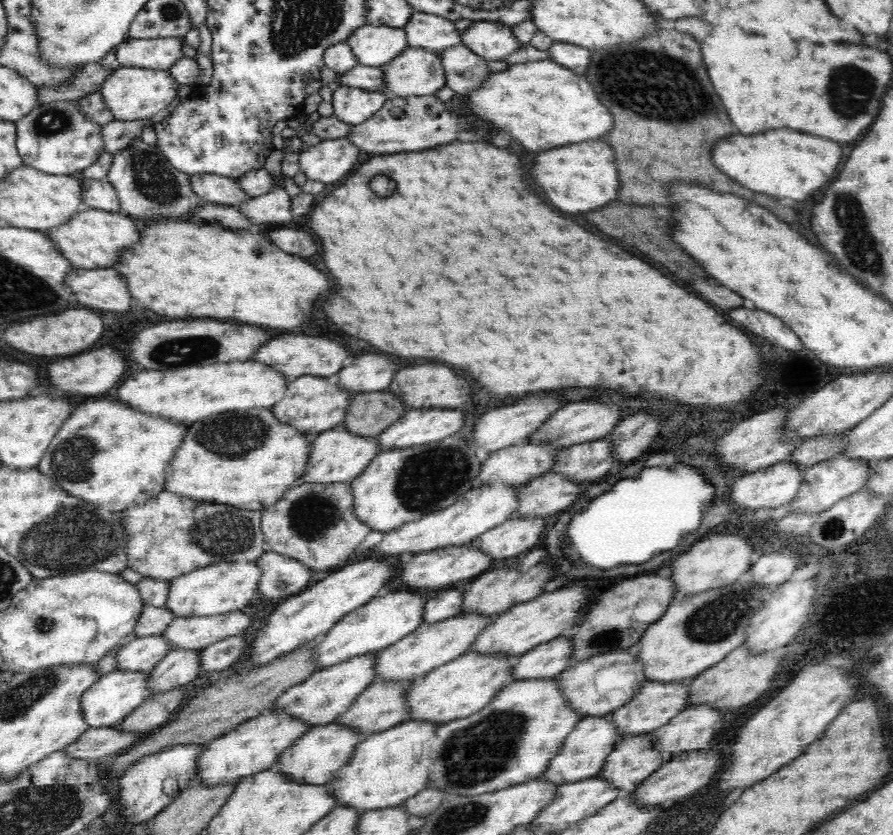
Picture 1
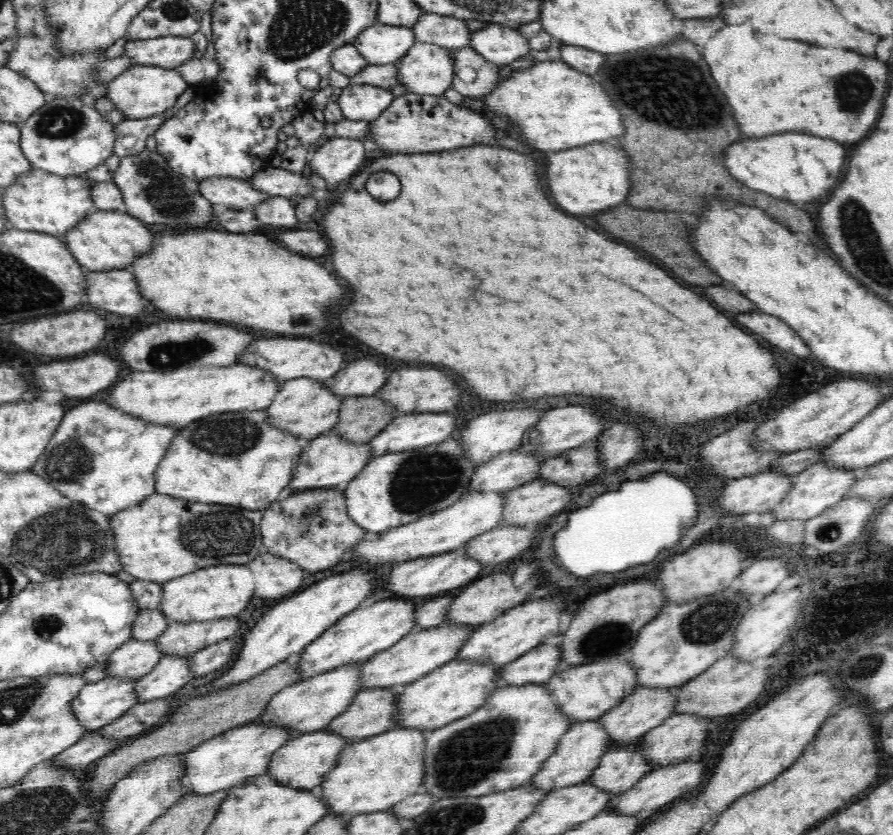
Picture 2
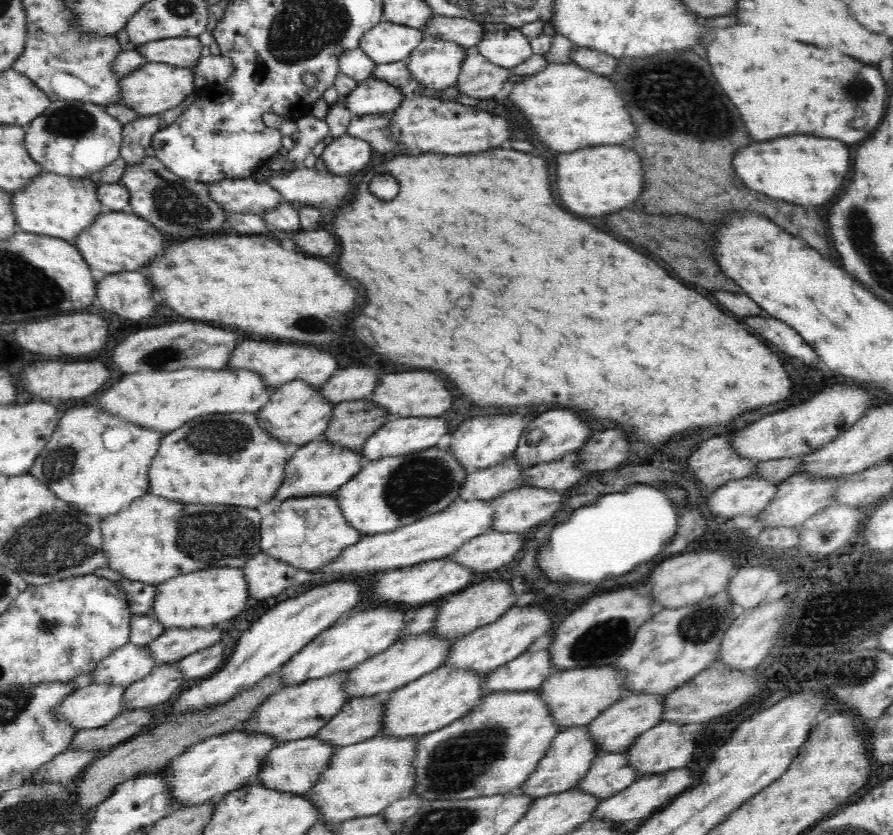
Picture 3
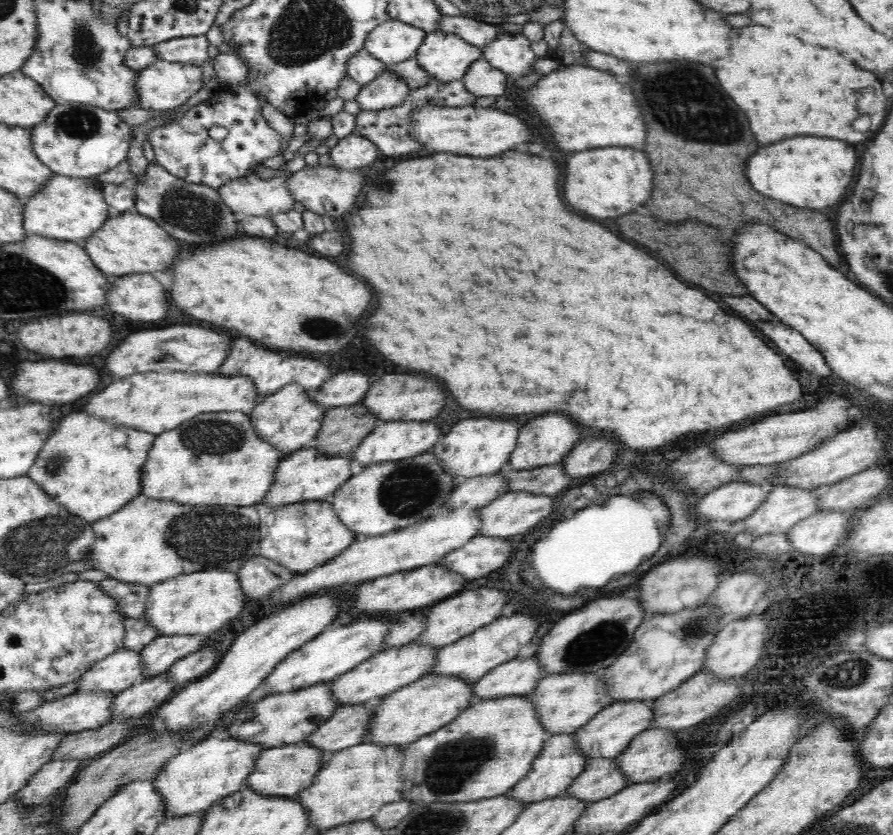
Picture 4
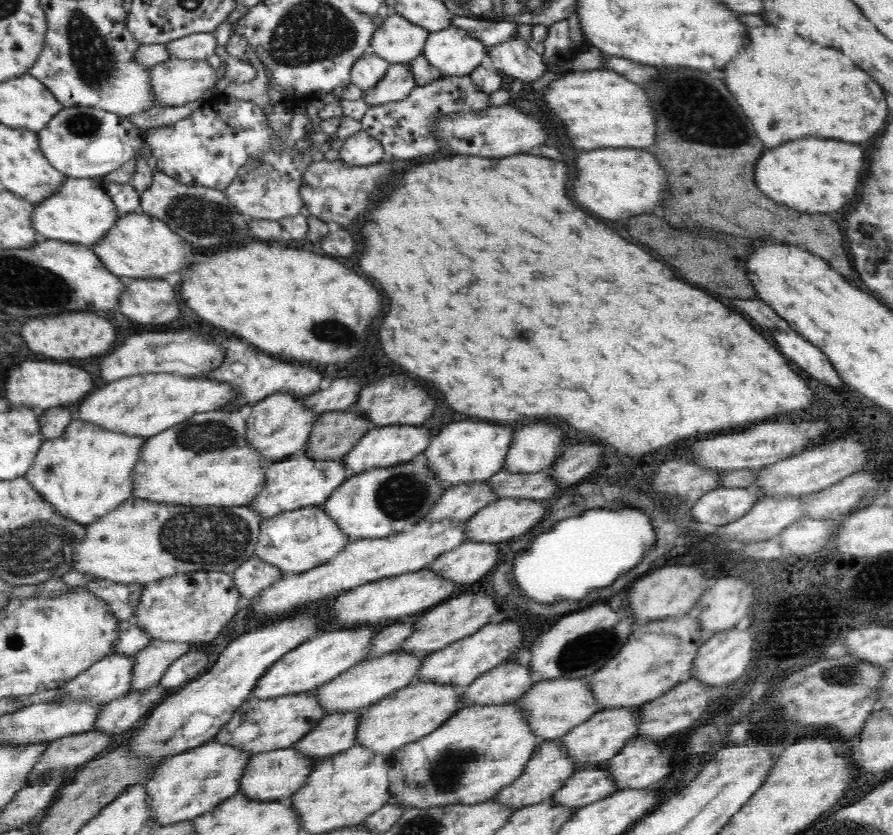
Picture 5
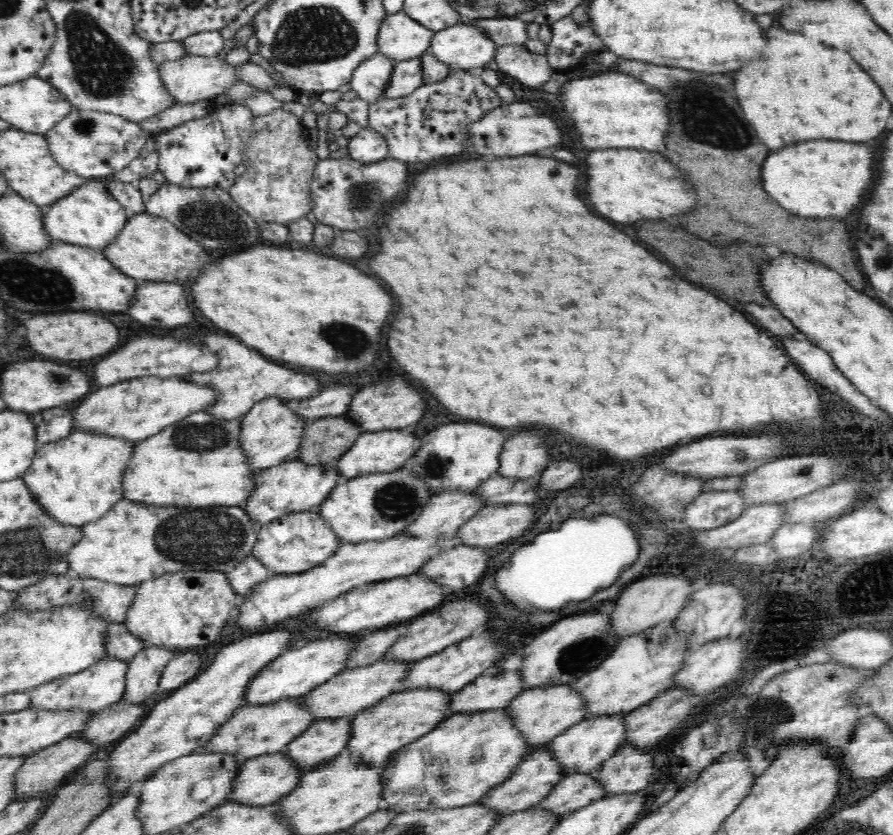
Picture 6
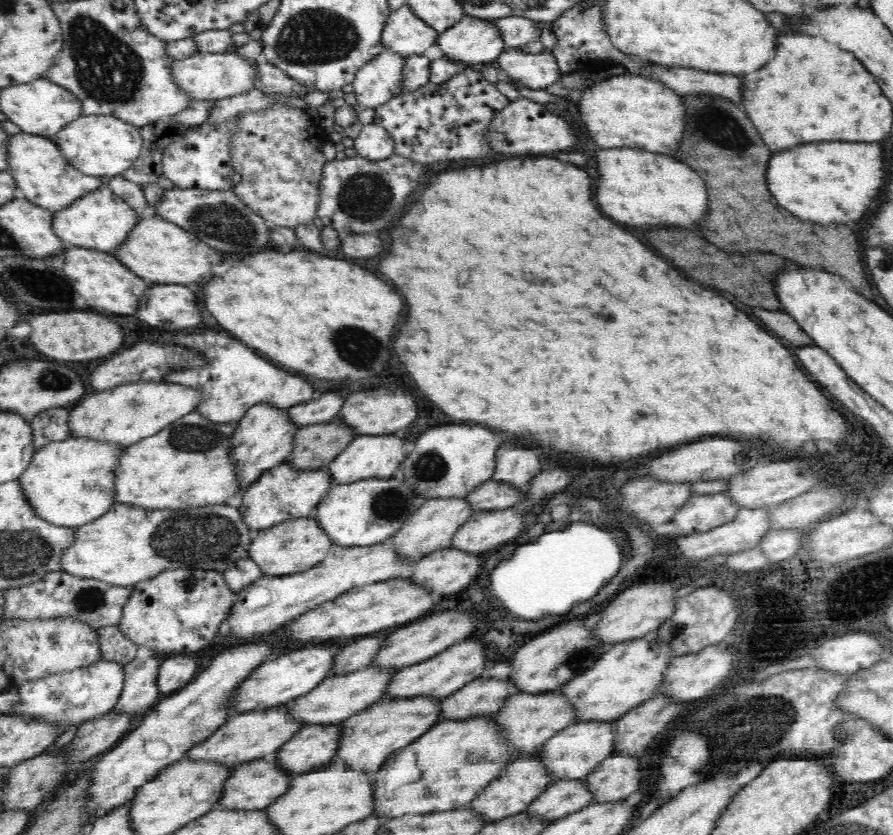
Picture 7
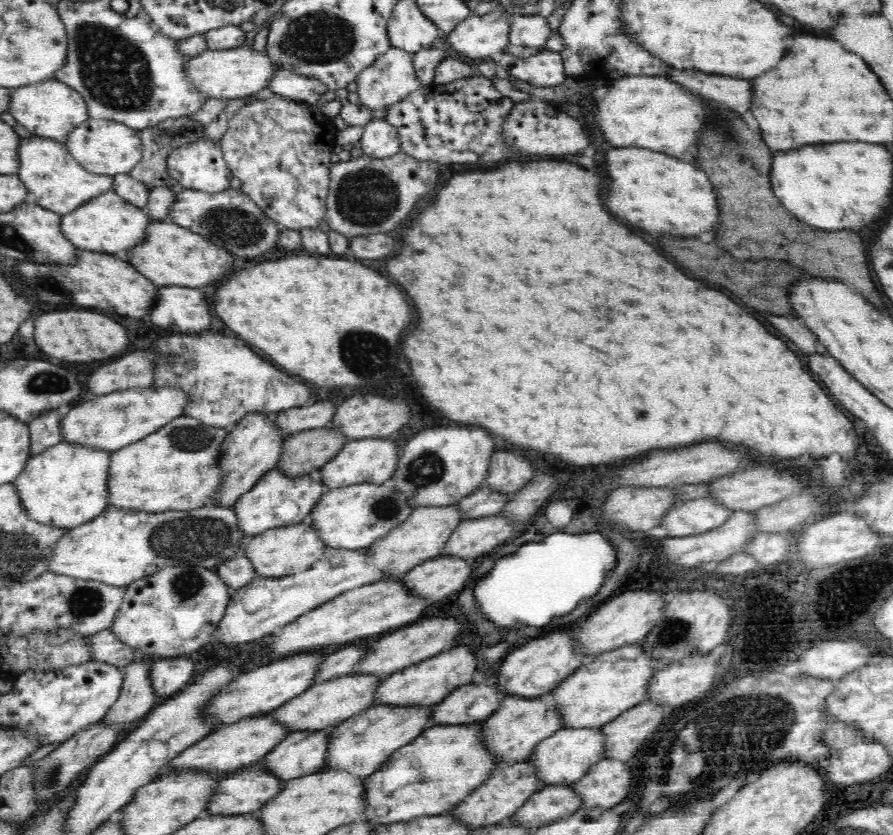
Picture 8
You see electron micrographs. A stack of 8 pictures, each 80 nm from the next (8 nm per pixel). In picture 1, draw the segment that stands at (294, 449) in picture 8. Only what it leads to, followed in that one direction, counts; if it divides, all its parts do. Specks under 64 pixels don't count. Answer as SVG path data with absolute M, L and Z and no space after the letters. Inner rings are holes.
M388 390L358 393L350 396L341 423L350 435L372 439L405 411L400 399Z

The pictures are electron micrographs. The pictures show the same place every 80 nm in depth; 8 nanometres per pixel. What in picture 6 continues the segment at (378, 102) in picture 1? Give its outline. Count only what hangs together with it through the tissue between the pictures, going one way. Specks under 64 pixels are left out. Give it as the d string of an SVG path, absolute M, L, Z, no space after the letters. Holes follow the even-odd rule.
M423 57L399 60L386 91L387 98L406 96L425 83Z

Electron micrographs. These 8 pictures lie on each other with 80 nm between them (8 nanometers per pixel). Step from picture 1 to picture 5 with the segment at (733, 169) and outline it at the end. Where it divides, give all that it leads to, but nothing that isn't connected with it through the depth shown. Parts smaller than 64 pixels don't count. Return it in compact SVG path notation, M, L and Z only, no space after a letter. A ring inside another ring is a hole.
M806 138L768 150L758 161L755 179L760 191L782 206L807 215L832 214L854 202L866 164L866 150L858 144Z

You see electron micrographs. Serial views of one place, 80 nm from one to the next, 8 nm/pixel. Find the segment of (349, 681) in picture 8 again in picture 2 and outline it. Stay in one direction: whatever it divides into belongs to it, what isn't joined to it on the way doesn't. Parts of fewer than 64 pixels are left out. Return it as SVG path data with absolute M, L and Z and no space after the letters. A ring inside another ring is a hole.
M438 625L428 630L417 630L413 628L406 636L403 636L394 646L371 656L367 661L359 664L359 676L356 680L356 691L372 692L386 691L394 686L410 684L422 676L433 672L435 668L440 668L443 664L454 659L454 652L473 632L469 630L459 630L458 627Z

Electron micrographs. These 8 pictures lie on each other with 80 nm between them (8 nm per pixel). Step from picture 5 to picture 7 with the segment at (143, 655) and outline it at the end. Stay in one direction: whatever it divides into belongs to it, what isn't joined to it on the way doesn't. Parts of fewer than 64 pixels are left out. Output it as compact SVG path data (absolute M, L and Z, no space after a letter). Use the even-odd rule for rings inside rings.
M154 654L143 662L134 659L123 666L124 683L118 703L110 714L131 719L151 710L161 698L156 685L158 664L164 657Z

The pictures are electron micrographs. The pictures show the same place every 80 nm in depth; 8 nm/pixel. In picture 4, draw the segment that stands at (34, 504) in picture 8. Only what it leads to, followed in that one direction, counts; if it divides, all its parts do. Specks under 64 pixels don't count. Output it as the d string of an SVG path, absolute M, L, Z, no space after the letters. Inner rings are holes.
M84 412L64 418L56 434L51 434L36 456L28 477L44 490L62 510L82 522L96 522L114 514L139 495L139 469L146 460L154 435L112 428Z

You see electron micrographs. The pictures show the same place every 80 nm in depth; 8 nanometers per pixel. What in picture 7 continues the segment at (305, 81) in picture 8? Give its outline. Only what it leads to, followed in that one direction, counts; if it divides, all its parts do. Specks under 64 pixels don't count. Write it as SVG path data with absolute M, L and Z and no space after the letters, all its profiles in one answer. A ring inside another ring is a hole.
M264 57L259 59L259 67L261 68L261 77L256 83L256 88L264 93L284 94L284 96L292 96L292 98L302 98L311 90L317 88L308 88L301 80L296 80L286 74L284 70L270 64Z

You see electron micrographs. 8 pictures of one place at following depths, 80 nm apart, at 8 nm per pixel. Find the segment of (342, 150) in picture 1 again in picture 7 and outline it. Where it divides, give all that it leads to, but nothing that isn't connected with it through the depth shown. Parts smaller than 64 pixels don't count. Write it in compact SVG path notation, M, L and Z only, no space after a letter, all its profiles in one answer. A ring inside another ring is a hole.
M379 122L363 125L354 142L357 154L368 160L382 160L395 153L396 143L392 133Z

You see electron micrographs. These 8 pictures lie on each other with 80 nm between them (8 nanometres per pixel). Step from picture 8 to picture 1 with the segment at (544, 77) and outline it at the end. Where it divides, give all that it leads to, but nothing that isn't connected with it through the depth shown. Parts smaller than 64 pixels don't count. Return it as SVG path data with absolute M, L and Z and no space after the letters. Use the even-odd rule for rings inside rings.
M475 21L463 32L463 43L490 62L505 60L526 46L508 25L490 21Z

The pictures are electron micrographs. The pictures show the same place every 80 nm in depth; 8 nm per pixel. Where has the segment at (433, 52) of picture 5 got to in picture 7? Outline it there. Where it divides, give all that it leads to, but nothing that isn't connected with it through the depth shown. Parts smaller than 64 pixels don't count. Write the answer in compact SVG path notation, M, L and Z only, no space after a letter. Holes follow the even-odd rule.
M464 15L460 22L442 32L438 46L443 56L464 66L494 62L507 49L497 20Z

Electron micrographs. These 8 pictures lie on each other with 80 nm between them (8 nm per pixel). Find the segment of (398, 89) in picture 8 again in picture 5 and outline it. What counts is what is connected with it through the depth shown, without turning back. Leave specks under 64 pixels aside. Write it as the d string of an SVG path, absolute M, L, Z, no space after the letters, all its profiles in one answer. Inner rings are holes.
M370 52L357 60L351 72L351 82L362 90L362 96L375 89L391 64L378 53Z

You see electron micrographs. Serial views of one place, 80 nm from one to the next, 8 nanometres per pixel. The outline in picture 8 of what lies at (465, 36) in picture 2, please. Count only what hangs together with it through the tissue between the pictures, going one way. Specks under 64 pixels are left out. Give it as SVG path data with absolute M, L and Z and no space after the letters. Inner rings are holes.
M516 14L513 16L509 42L540 52L547 48L547 42L553 38L554 32L547 16Z

